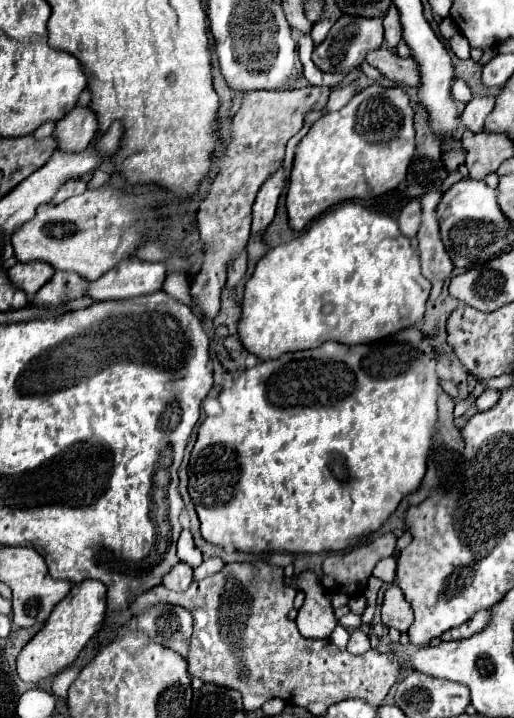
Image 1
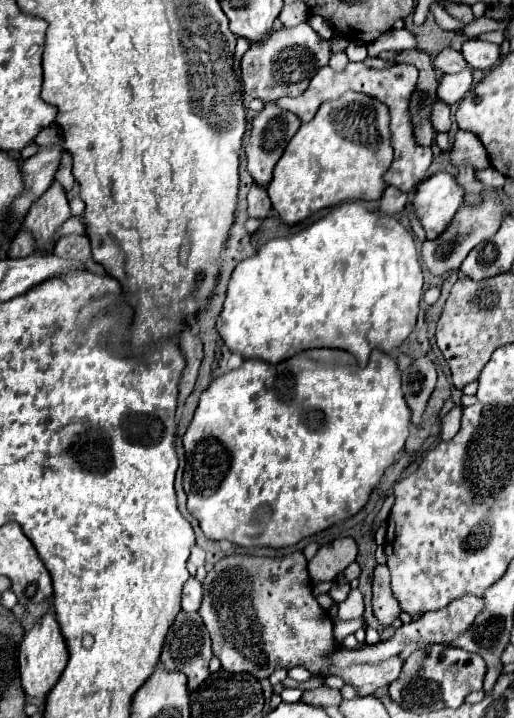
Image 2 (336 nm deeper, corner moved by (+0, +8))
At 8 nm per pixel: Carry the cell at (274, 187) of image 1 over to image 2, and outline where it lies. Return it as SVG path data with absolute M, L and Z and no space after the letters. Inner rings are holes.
M266 104L266 108L254 118L252 122L252 130L250 130L250 136L248 136L248 142L246 142L246 162L248 162L248 172L250 176L254 178L254 182L258 186L268 186L270 180L272 180L272 170L276 166L276 162L280 160L280 156L284 154L284 148L286 144L292 140L292 136L296 134L296 130L300 128L300 120L286 112L286 110L280 110L276 108L276 104Z

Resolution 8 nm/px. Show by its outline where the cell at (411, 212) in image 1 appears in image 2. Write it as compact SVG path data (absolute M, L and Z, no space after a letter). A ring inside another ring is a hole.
M388 186L382 194L382 200L380 200L380 210L384 214L398 214L406 208L406 202L408 202L408 194L400 192L398 188L394 186Z

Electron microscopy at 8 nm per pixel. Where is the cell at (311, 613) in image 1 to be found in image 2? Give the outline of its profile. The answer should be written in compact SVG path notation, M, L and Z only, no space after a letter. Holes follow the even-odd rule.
M338 538L328 546L322 546L308 562L308 574L312 582L332 582L336 576L356 560L358 546L352 538Z

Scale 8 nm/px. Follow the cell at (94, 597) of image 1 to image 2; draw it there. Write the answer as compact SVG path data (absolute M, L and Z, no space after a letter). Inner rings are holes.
M54 612L44 614L32 626L32 630L24 636L24 640L20 644L20 652L18 652L18 662L20 662L22 688L28 696L44 696L58 682L62 670L68 664L68 648L66 648L66 640L60 632L60 624L58 624Z

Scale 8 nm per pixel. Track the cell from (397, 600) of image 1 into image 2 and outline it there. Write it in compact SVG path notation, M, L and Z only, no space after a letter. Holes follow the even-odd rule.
M376 566L372 588L374 588L374 598L372 598L374 616L382 626L390 626L400 616L402 610L390 590L390 572L386 566Z

